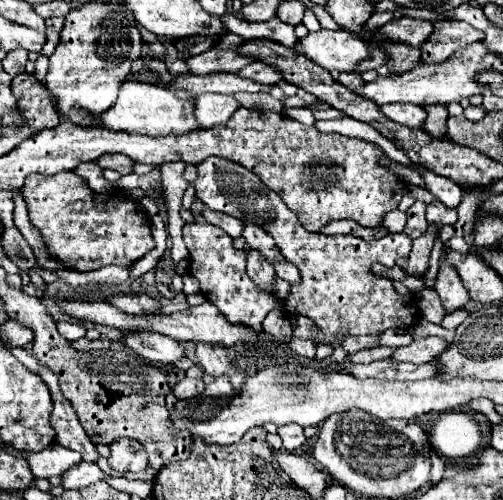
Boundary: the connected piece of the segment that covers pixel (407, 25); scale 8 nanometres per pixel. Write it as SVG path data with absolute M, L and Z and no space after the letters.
M401 16L401 18L395 18L389 24L381 26L379 32L383 36L387 36L391 42L411 44L415 48L421 48L423 42L427 40L427 36L433 32L433 22L421 20L421 18Z

